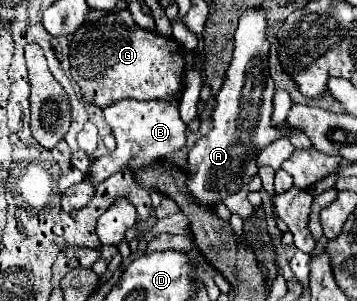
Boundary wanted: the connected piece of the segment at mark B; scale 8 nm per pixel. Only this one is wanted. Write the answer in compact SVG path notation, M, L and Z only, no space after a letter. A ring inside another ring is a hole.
M166 96L152 102L140 102L140 100L120 100L108 108L104 108L106 122L110 124L116 140L116 150L96 158L88 168L88 182L100 184L108 176L116 174L120 168L134 172L136 168L142 168L146 164L156 164L164 156L184 148L186 142L186 124L180 118L178 112L180 96Z

